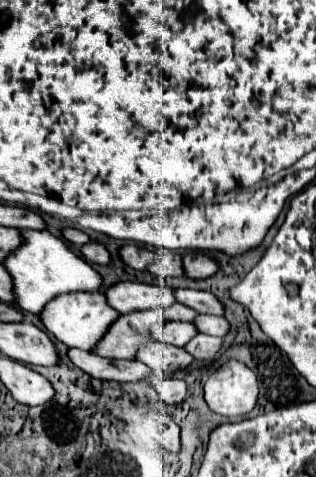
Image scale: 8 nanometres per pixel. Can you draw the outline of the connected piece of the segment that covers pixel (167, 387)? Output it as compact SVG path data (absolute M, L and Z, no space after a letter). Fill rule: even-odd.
M160 377L154 381L154 389L158 393L158 397L168 403L182 403L188 395L188 385L184 379L176 379L176 377Z

